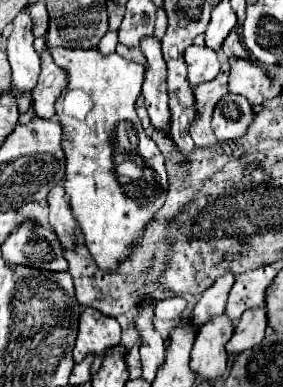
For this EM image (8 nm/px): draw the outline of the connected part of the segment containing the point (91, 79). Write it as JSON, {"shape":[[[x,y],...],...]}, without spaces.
{"shape":[[[54,48],[52,56],[60,68],[68,72],[68,86],[56,100],[56,116],[62,124],[62,150],[66,154],[64,188],[70,200],[72,214],[84,236],[86,248],[102,272],[114,272],[134,246],[142,240],[146,228],[156,212],[164,206],[168,192],[168,172],[164,156],[156,142],[148,138],[136,116],[134,104],[144,82],[144,68],[136,62],[124,60],[116,52],[102,56],[96,50],[68,50]]]}

